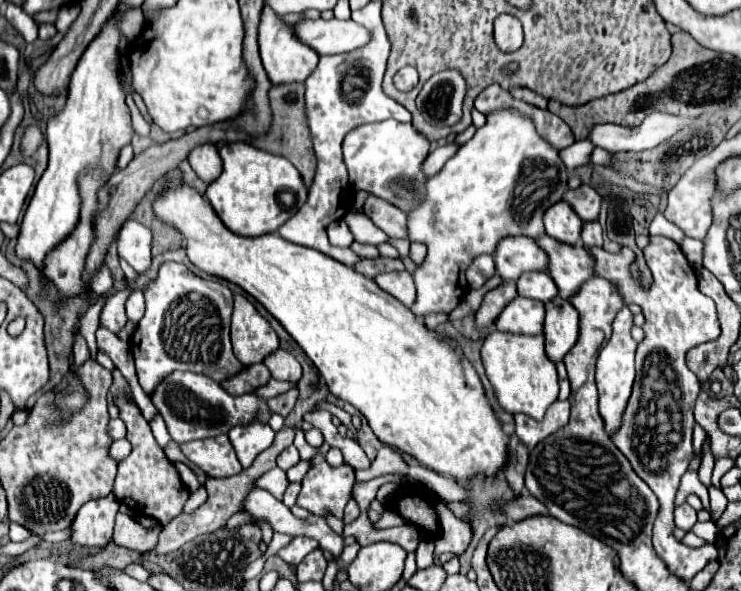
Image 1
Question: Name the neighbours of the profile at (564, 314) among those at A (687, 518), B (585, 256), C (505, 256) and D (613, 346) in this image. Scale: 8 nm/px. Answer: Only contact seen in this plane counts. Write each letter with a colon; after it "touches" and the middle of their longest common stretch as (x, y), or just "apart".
A: apart
B: touches (563, 298)
C: apart
D: apart

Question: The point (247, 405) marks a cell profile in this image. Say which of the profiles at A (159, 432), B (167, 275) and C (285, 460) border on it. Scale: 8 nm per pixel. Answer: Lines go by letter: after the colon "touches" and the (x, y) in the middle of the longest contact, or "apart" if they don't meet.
A: touches (165, 425)
B: touches (185, 370)
C: apart

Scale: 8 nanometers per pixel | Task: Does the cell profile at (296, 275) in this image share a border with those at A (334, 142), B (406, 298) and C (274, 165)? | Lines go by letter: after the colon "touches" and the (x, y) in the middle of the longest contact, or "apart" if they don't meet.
A: touches (313, 249)
B: touches (390, 294)
C: touches (228, 227)

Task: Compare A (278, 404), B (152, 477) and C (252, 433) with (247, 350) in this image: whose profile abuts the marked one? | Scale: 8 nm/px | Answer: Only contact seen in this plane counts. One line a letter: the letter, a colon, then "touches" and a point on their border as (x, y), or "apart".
A: apart
B: apart
C: apart

